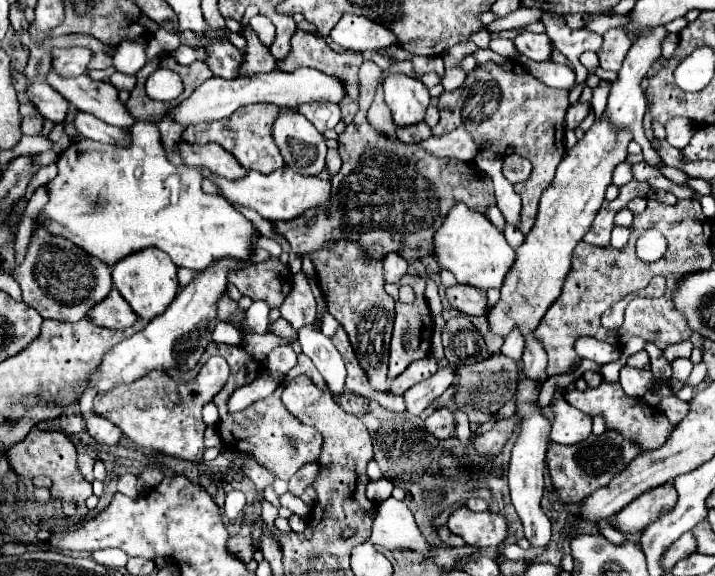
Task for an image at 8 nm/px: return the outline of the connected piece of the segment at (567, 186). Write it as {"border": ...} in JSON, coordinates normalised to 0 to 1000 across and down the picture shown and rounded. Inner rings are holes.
{"border":[[[845,207],[834,210],[806,255],[794,259],[780,286],[775,314],[755,342],[752,377],[733,422],[722,432],[722,450],[705,484],[702,516],[685,536],[683,561],[702,585],[722,564],[733,582],[752,568],[766,533],[783,512],[786,491],[800,464],[800,436],[817,411],[834,366],[845,349],[845,332],[856,314],[856,297],[876,276],[876,252],[884,241],[876,224],[859,227]]]}

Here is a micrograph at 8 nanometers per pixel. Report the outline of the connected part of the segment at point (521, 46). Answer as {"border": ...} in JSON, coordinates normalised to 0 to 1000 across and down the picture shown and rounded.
{"border":[[[730,54],[716,68],[716,75],[727,95],[736,95],[738,102],[747,102],[747,106],[766,106],[772,95],[772,75],[766,61]]]}

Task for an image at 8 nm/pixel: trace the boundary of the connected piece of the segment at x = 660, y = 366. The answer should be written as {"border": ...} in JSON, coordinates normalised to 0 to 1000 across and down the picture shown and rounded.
{"border":[[[903,595],[901,609],[909,616],[909,637],[912,637],[915,655],[917,655],[920,661],[931,661],[931,658],[937,658],[937,651],[940,651],[940,637],[937,637],[937,630],[926,620],[926,609],[923,609],[915,595]]]}

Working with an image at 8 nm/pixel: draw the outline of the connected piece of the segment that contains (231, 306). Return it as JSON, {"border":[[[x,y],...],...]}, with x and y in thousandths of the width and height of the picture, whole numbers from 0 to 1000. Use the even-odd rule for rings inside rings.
{"border":[[[310,512],[302,523],[302,550],[305,557],[322,557],[327,568],[336,571],[341,561],[341,536],[336,536],[333,526],[319,512]]]}

